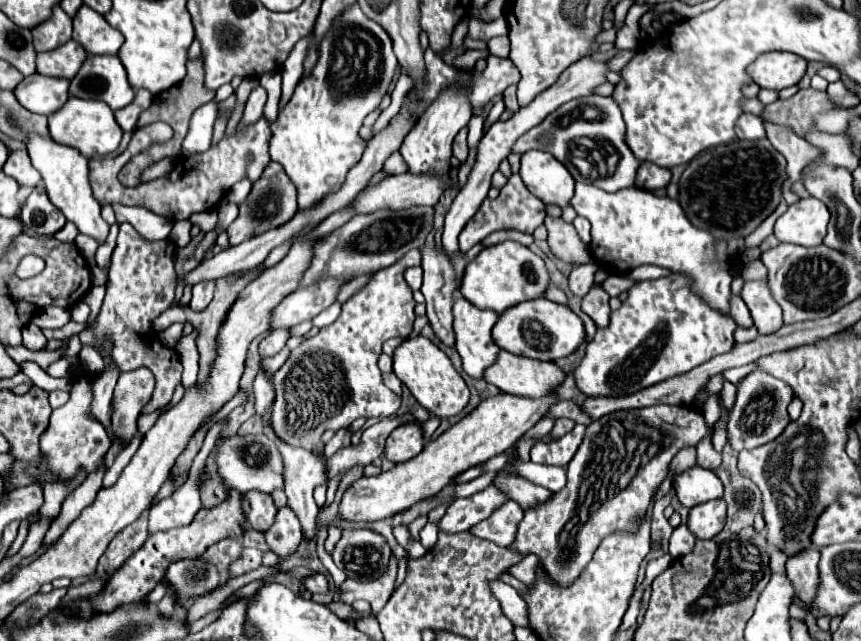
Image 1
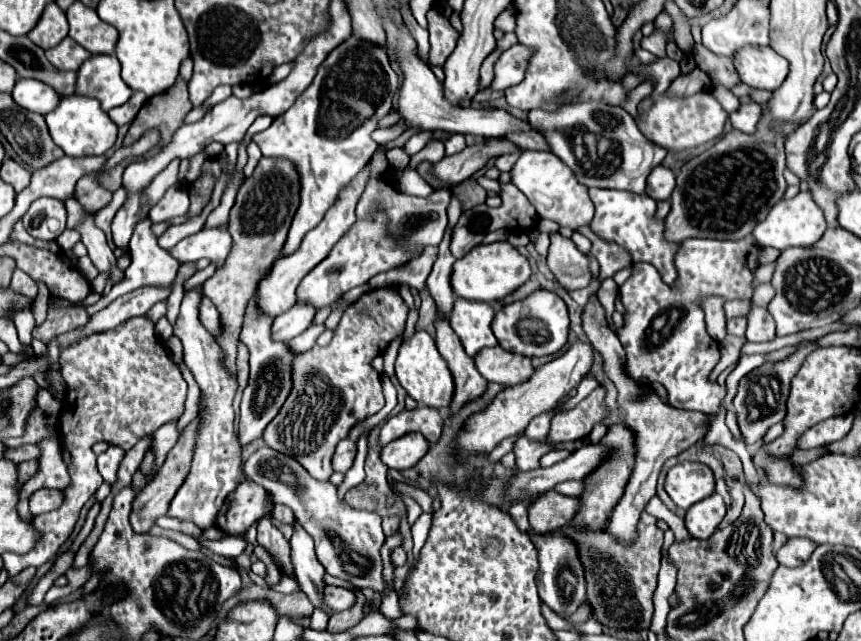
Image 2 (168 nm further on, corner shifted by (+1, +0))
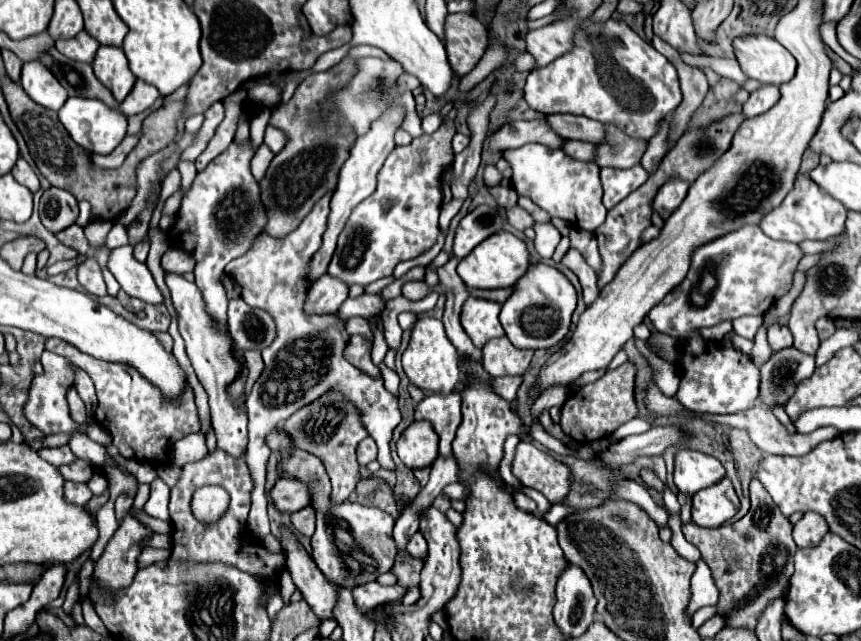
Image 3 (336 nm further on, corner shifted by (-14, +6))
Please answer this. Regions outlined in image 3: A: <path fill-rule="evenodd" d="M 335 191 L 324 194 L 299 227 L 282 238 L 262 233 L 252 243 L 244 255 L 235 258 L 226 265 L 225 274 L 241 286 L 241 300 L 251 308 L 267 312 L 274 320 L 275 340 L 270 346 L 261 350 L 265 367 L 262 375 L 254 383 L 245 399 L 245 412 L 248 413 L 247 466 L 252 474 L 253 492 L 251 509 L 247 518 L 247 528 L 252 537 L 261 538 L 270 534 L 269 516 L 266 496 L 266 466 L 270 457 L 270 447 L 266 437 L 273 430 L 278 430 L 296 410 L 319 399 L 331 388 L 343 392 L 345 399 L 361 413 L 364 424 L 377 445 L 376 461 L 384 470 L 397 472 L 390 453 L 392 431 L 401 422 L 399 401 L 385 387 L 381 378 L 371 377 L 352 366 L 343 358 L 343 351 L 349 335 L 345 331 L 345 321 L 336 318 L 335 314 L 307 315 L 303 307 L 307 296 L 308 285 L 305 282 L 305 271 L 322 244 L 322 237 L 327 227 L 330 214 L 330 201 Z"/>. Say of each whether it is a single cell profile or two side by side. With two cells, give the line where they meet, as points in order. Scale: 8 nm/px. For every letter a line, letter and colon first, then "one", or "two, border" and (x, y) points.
A: one

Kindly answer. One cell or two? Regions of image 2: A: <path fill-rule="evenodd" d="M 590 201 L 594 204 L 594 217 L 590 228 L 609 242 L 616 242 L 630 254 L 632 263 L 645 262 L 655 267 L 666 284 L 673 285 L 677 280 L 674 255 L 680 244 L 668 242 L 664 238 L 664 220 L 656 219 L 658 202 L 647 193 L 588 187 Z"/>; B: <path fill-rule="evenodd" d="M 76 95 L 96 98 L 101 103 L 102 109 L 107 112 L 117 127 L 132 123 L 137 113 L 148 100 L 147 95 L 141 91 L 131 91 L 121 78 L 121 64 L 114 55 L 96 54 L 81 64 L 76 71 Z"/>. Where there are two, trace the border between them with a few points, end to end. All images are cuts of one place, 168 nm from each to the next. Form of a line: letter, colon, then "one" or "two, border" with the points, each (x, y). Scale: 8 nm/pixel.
A: one
B: two, border (133, 91), (123, 103), (112, 107), (107, 112)

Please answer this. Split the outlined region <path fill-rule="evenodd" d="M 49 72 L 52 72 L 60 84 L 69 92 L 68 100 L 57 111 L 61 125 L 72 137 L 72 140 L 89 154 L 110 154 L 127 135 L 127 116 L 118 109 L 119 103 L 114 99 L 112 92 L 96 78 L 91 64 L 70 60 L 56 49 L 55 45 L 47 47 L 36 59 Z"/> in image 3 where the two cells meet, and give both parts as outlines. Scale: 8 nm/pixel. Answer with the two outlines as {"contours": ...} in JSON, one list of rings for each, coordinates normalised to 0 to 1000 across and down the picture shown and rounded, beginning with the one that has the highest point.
{"contours":[[[[64,70],[55,73],[42,92],[57,112],[60,112],[70,131],[80,144],[80,151],[101,151],[120,156],[127,167],[137,170],[138,161],[130,144],[111,122],[106,100],[81,94],[65,76]]],[[[91,150],[79,151],[66,178],[71,195],[74,195],[84,218],[101,234],[103,240],[128,240],[148,211],[148,181],[138,170],[127,167],[120,156]]]]}

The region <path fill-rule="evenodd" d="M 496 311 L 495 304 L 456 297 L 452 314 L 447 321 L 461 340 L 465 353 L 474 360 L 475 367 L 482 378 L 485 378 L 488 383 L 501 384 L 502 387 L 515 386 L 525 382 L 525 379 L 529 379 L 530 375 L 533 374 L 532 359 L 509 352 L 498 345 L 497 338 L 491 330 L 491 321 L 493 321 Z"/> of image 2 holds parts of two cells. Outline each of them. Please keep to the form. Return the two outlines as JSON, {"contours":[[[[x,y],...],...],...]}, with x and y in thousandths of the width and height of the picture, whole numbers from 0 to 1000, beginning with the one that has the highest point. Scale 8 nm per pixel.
{"contours":[[[[530,463],[525,490],[519,501],[547,560],[560,543],[578,538],[570,515],[570,501],[576,485],[575,474]]],[[[580,538],[560,543],[548,562],[560,590],[583,604],[605,599],[620,579],[617,559],[591,549]]]]}

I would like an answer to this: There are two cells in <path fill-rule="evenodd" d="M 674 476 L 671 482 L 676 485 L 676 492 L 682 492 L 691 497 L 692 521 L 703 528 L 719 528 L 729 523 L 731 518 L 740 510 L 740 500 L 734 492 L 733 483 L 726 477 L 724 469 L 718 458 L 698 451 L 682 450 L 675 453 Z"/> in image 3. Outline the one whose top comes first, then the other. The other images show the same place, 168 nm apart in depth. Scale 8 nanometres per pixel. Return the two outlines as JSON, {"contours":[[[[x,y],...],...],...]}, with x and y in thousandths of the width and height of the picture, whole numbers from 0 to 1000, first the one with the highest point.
{"contours":[[[[792,702],[784,707],[782,738],[779,755],[787,758],[784,761],[785,768],[804,775],[808,768],[836,752],[843,744],[844,733],[836,718],[827,710]]],[[[846,744],[803,775],[804,813],[816,824],[835,824],[859,796],[859,780]]]]}

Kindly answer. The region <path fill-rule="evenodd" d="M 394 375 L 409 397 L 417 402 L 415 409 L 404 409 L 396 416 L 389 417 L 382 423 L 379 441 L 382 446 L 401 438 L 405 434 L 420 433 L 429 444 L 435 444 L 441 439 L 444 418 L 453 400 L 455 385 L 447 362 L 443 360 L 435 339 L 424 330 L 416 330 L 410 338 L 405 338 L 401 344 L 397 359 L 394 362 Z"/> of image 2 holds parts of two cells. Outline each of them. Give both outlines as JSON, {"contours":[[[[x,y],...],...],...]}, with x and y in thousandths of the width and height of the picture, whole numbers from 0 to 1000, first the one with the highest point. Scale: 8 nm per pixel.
{"contours":[[[[483,515],[480,524],[468,530],[458,565],[458,585],[485,633],[506,637],[506,640],[519,644],[523,627],[526,624],[528,601],[519,565],[510,552],[505,529],[501,527],[498,520]]],[[[485,633],[482,638],[469,638],[444,660],[440,676],[441,693],[448,696],[459,683],[476,676],[488,676],[498,693],[505,693],[512,685],[517,649],[517,643],[501,635]]]]}

